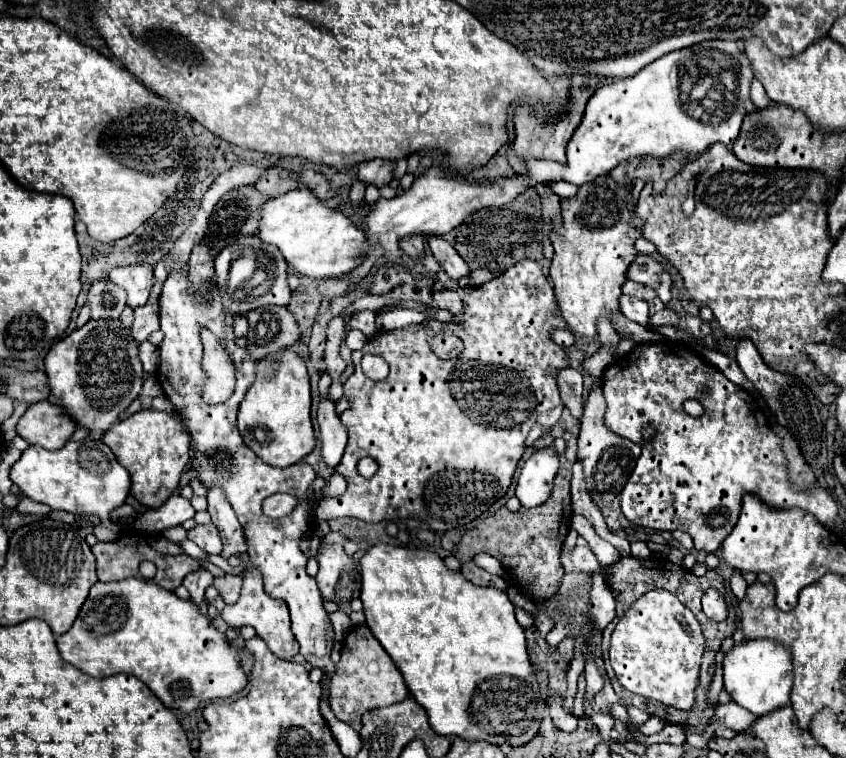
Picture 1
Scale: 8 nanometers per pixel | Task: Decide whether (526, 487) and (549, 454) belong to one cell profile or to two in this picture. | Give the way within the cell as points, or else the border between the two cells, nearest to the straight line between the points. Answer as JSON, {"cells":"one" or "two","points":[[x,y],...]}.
{"cells":"one","points":[[527,487]]}

